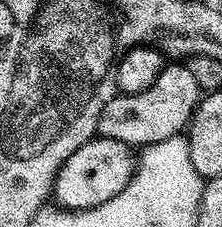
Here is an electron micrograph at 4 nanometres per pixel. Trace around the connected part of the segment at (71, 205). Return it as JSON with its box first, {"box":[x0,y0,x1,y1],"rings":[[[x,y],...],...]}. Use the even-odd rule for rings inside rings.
{"box":[54,135,132,210],"rings":[[[95,135],[94,140],[86,140],[75,152],[66,156],[66,161],[58,168],[54,176],[55,205],[66,210],[91,208],[100,201],[114,195],[122,185],[130,181],[132,175],[131,149],[118,140],[109,140]]]}

